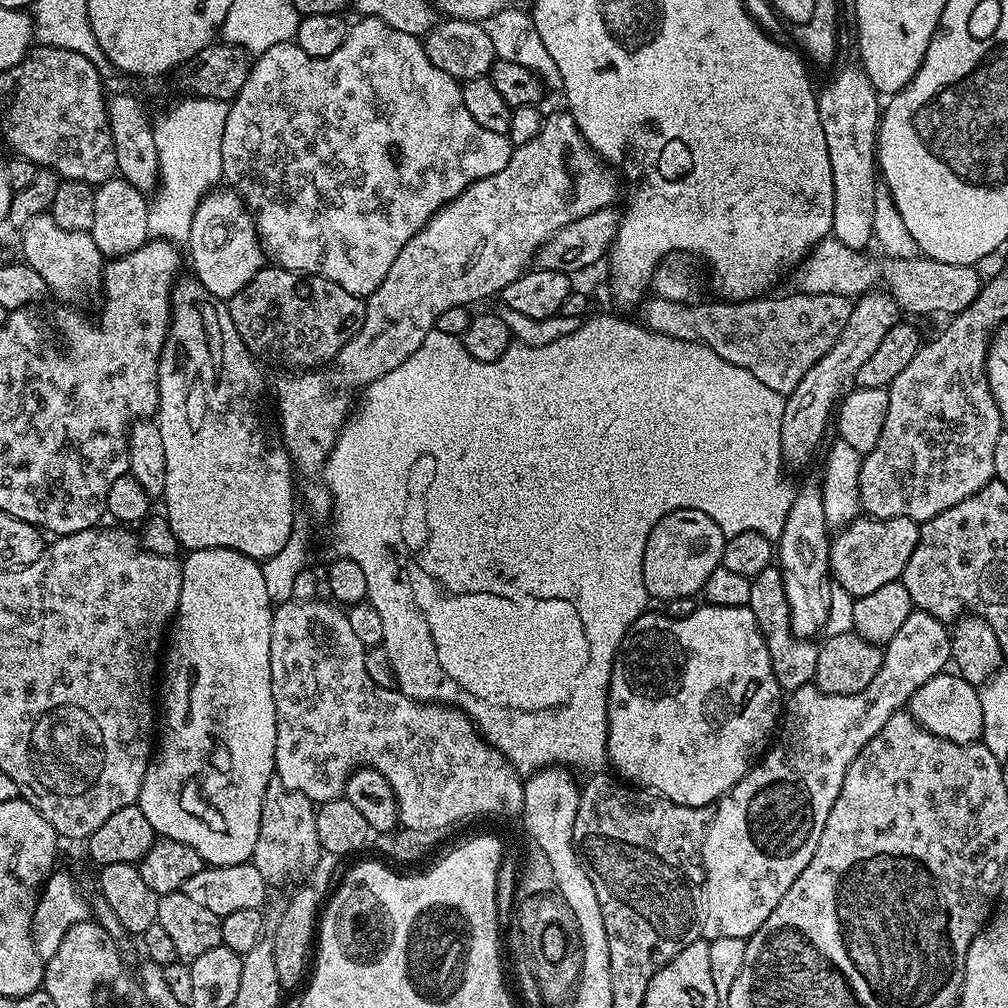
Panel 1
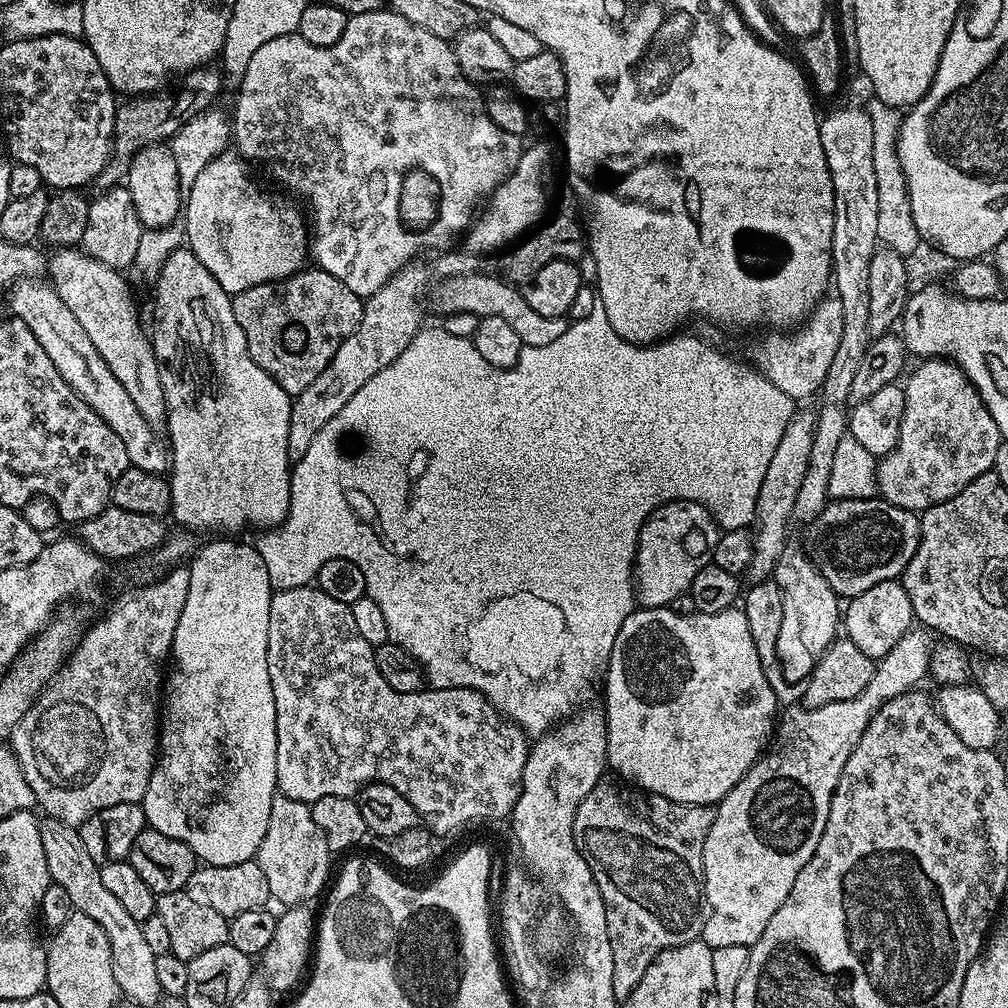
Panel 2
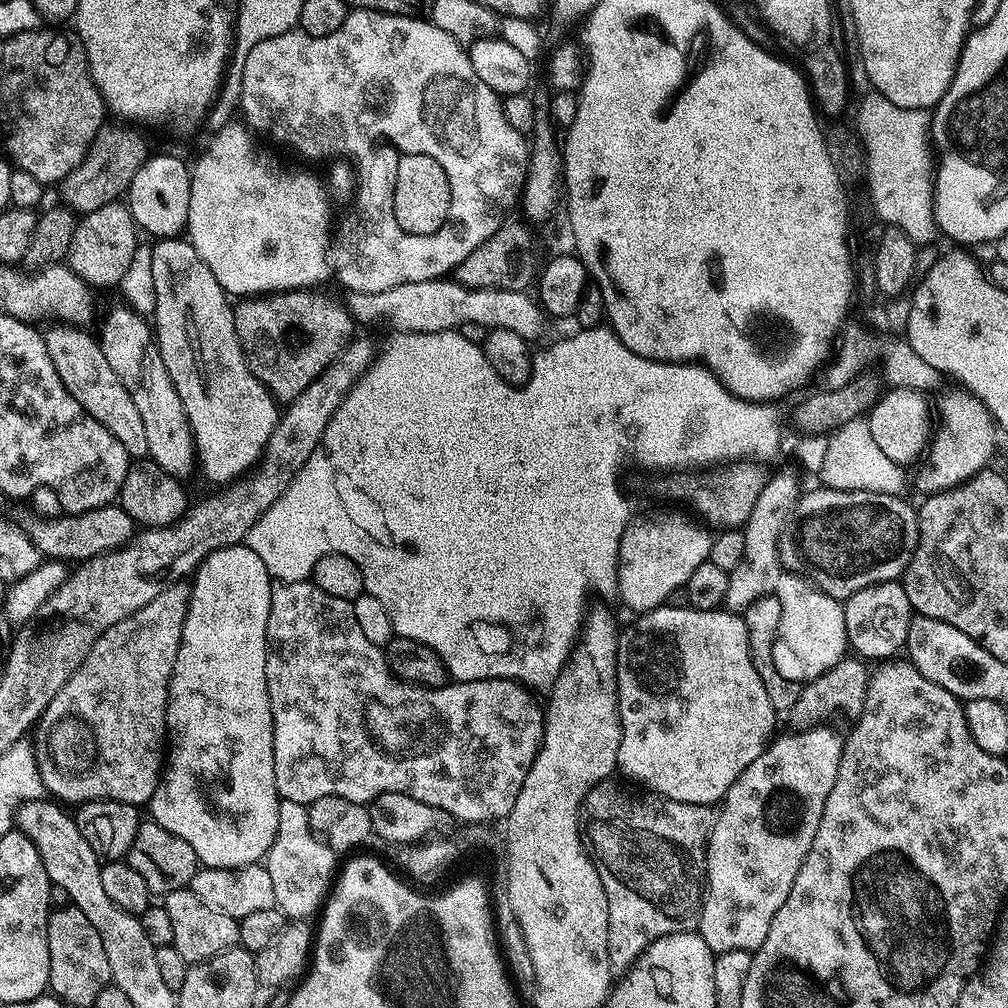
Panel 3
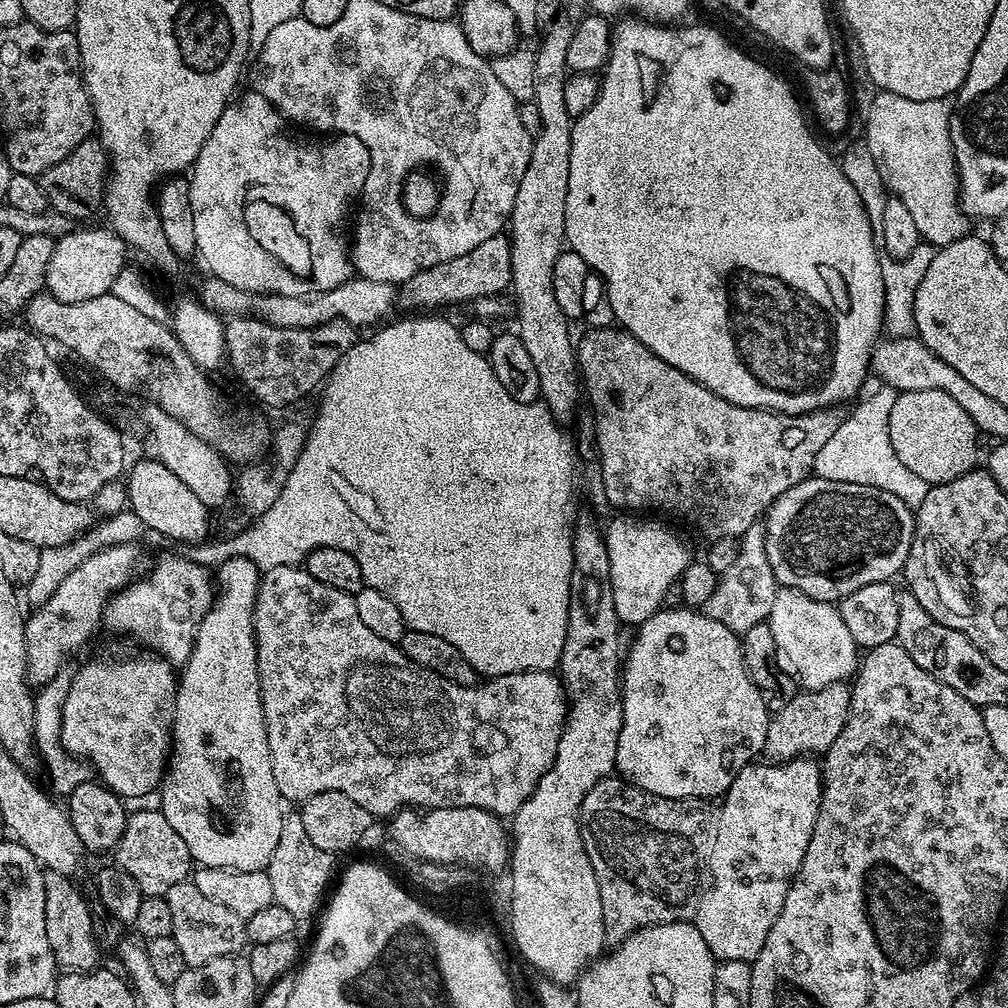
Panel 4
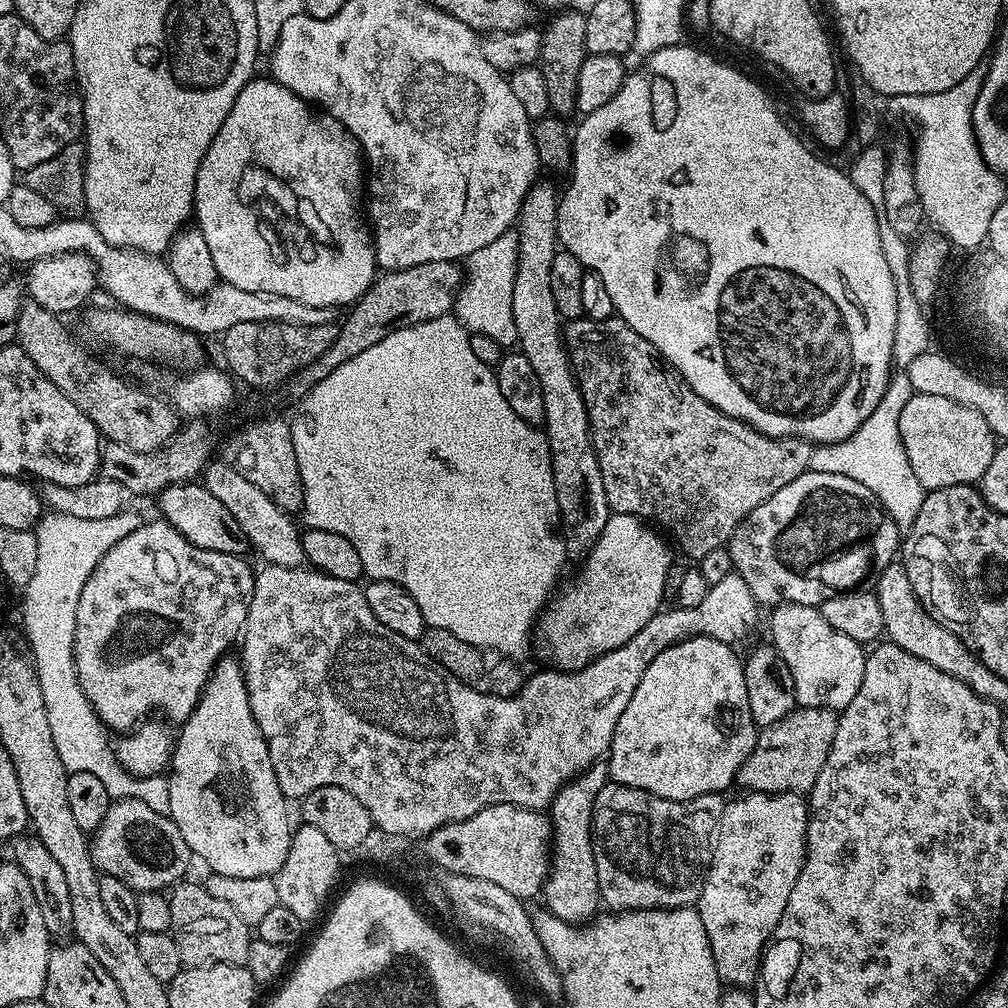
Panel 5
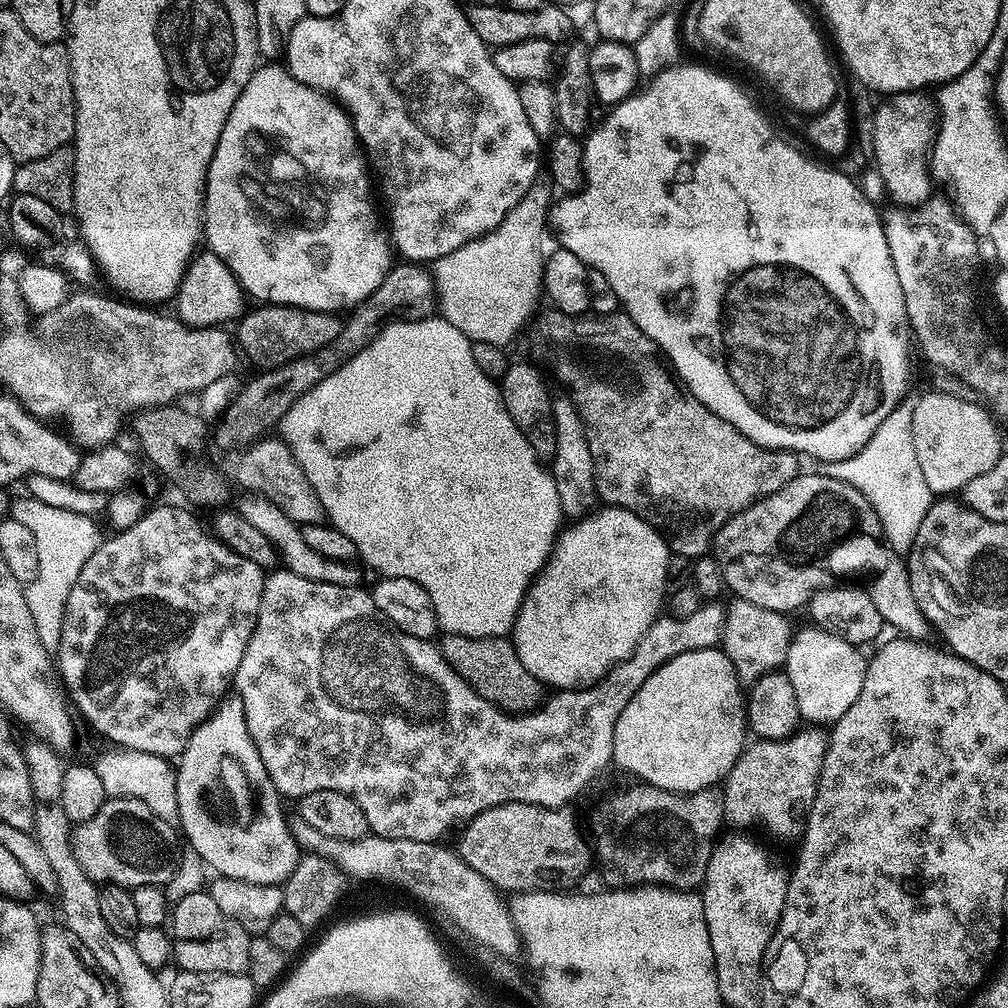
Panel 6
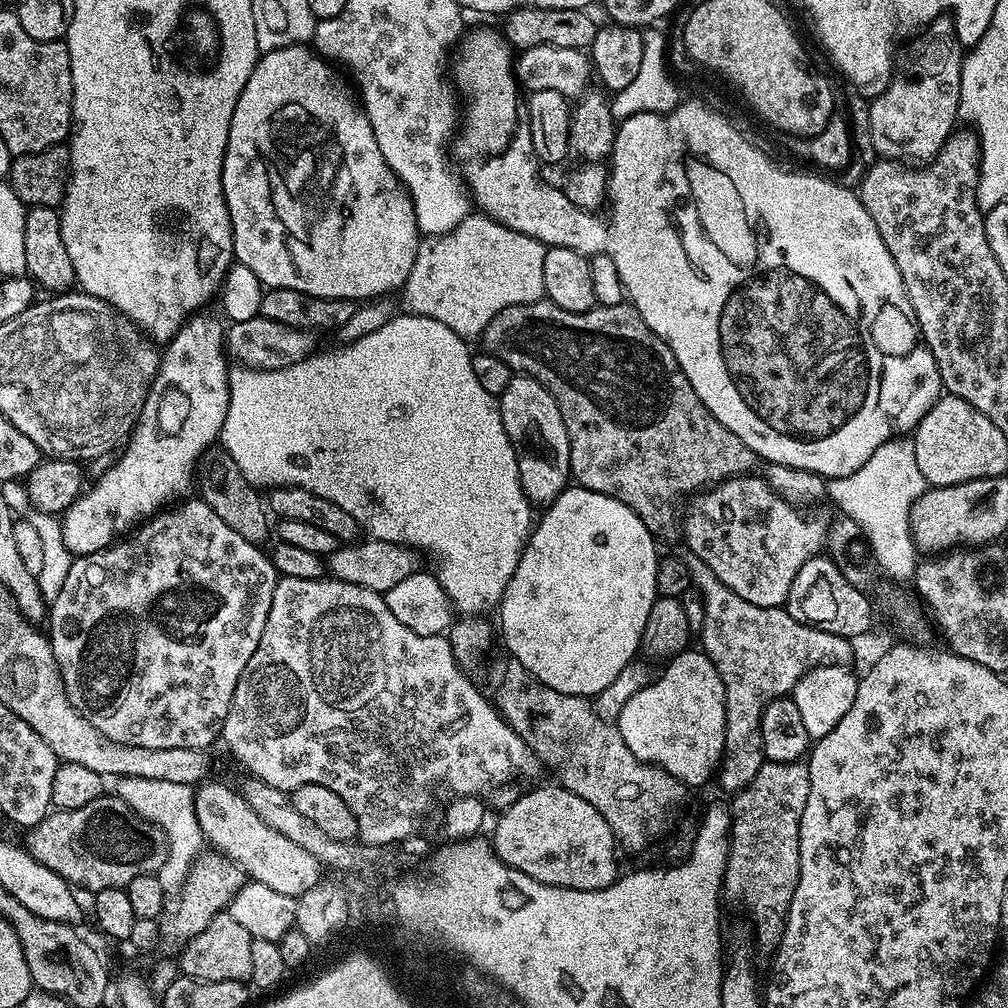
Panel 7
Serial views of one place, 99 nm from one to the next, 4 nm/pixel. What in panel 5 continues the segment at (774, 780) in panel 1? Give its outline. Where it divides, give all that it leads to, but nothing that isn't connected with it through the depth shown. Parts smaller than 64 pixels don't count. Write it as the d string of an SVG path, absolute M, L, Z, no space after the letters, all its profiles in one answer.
M750 792L737 800L729 799L722 810L722 818L718 818L718 826L712 835L712 857L708 863L708 872L704 876L702 894L698 901L698 911L702 918L702 926L706 926L706 938L710 938L710 950L714 954L714 966L718 970L721 981L733 988L751 989L760 974L760 959L764 956L764 947L774 934L778 922L782 918L782 910L786 910L786 901L790 898L790 890L794 890L794 882L804 865L804 855L808 849L808 810L807 799L799 792Z

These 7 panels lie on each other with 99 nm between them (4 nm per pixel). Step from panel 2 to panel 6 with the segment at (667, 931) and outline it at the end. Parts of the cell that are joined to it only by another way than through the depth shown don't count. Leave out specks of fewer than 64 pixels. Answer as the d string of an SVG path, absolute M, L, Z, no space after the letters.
M643 782L633 783L633 788L618 796L612 796L601 802L592 812L592 832L596 835L596 844L594 840L594 860L598 865L600 863L600 876L605 880L609 889L613 888L635 888L637 886L663 886L666 888L682 888L685 890L696 890L704 883L706 866L710 862L710 854L713 847L721 835L720 824L725 823L724 819L724 794L719 787L703 788L697 792L671 792L654 787L653 784Z

